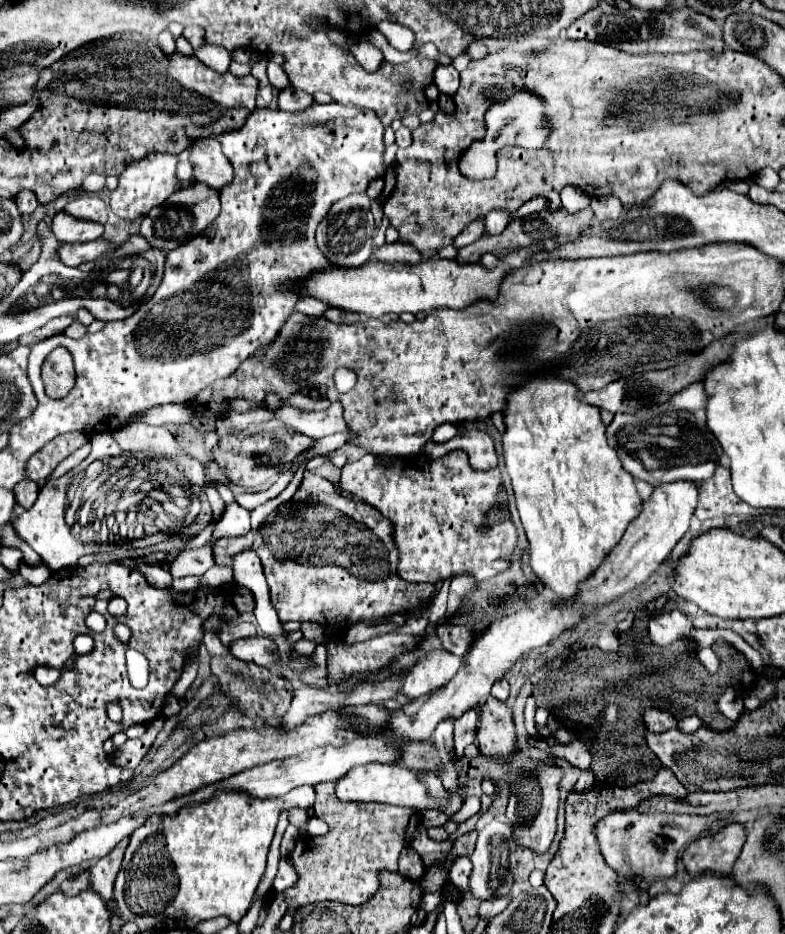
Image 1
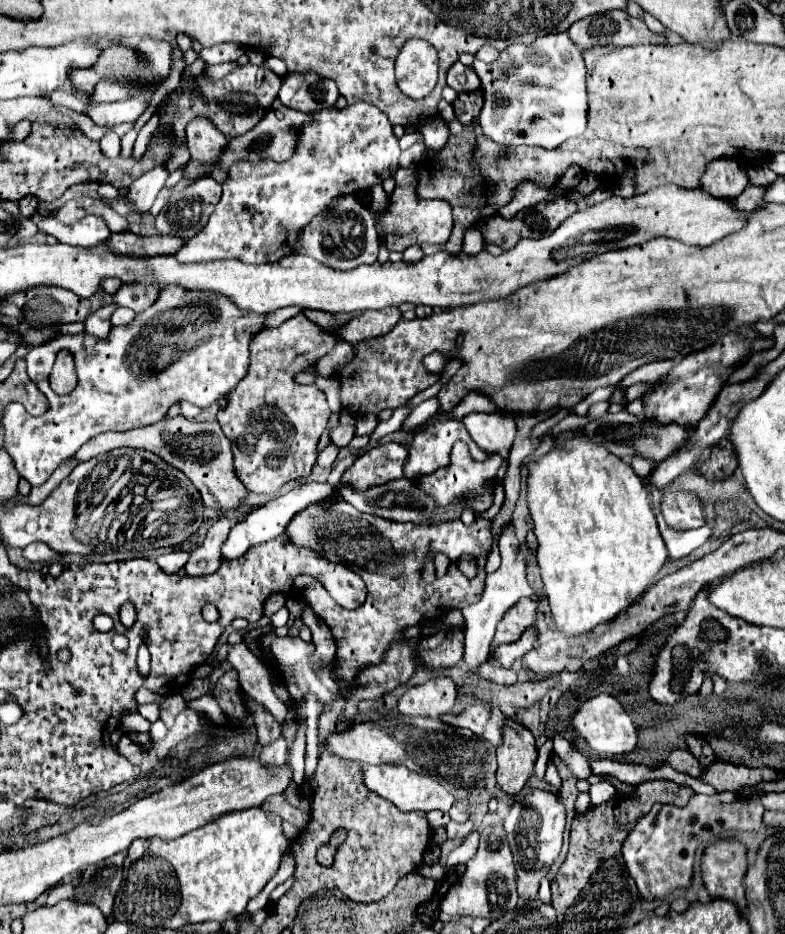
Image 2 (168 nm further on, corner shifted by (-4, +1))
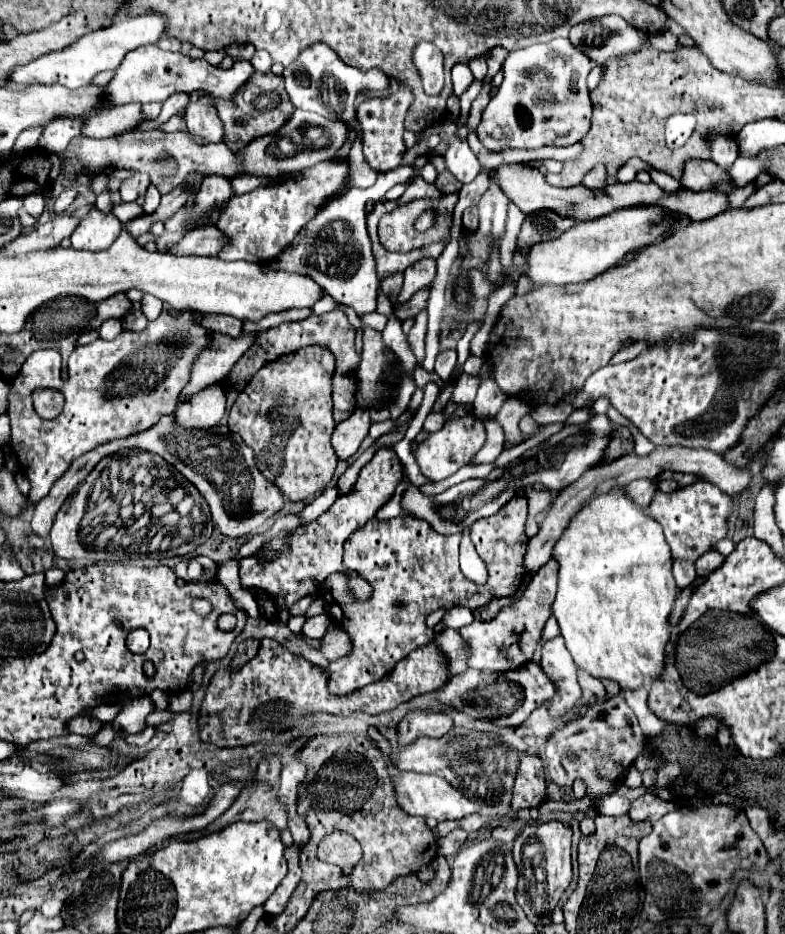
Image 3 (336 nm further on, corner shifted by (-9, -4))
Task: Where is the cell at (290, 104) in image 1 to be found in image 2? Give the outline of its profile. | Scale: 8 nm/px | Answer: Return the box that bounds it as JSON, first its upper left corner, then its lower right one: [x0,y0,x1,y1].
[279,72,339,112]

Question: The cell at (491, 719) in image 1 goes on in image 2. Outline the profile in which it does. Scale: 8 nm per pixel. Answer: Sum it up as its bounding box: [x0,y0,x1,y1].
[497,728,537,796]

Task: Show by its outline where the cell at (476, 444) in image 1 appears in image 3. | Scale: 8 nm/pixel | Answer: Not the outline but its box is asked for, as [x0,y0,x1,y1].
[416,413,486,481]

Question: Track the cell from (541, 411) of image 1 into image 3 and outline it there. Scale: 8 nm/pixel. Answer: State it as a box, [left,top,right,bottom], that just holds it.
[552,485,678,689]

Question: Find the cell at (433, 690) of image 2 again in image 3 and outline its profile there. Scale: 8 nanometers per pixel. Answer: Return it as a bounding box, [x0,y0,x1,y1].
[397,711,454,749]

